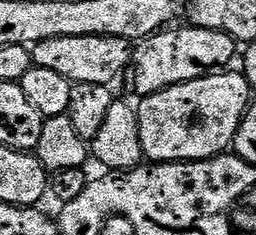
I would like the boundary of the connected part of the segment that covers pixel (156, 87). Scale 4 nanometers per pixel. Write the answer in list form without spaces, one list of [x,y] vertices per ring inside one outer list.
[[[168,27],[151,37],[145,37],[133,49],[133,64],[130,66],[130,76],[135,76],[136,98],[142,99],[165,91],[174,85],[196,81],[214,73],[222,73],[235,57],[237,43],[229,35],[221,31],[208,29],[175,29]]]

